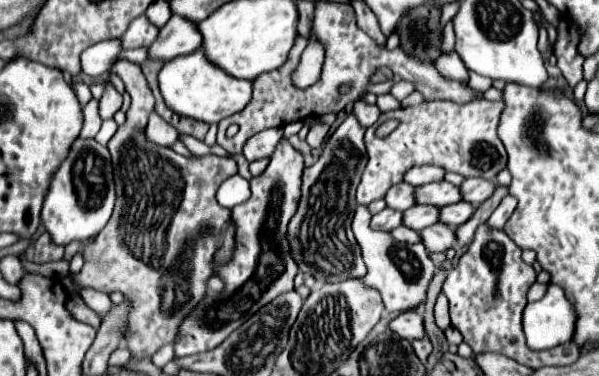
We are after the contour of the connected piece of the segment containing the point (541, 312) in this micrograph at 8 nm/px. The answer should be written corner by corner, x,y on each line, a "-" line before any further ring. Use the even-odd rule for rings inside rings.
551,284
547,294
523,312
523,332
531,350
549,350
557,344
571,342
577,322
577,310
565,296
563,288

